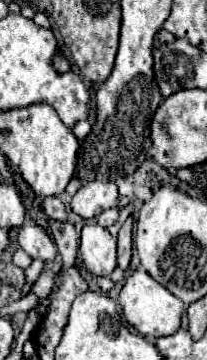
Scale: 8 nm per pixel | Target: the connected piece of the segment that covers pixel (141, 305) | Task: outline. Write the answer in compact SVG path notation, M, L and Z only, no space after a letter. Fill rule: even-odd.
M137 268L127 280L119 296L123 314L127 322L145 338L161 338L161 336L171 336L179 330L181 316L185 312L185 304L173 296L167 288L163 288L159 282L155 282L145 270Z

